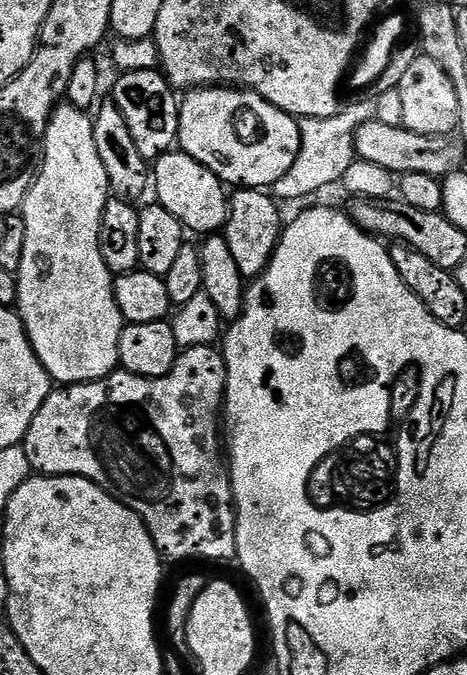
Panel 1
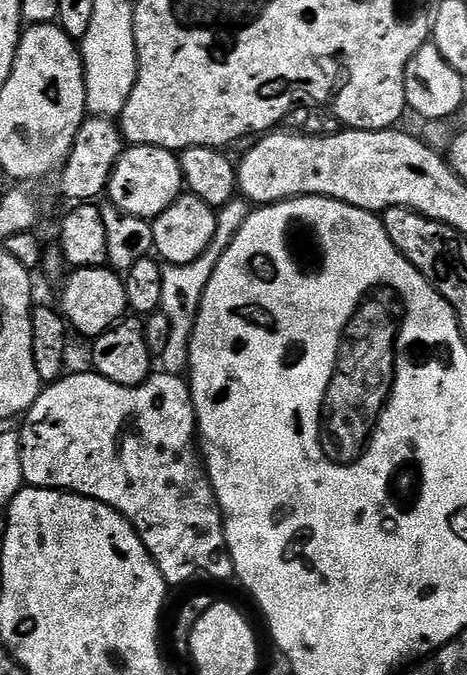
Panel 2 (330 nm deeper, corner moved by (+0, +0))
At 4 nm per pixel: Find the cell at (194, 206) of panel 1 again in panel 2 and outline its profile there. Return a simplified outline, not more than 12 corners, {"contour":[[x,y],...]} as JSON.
{"contour":[[133,144],[107,199],[125,216],[157,220],[186,185],[179,155]]}

